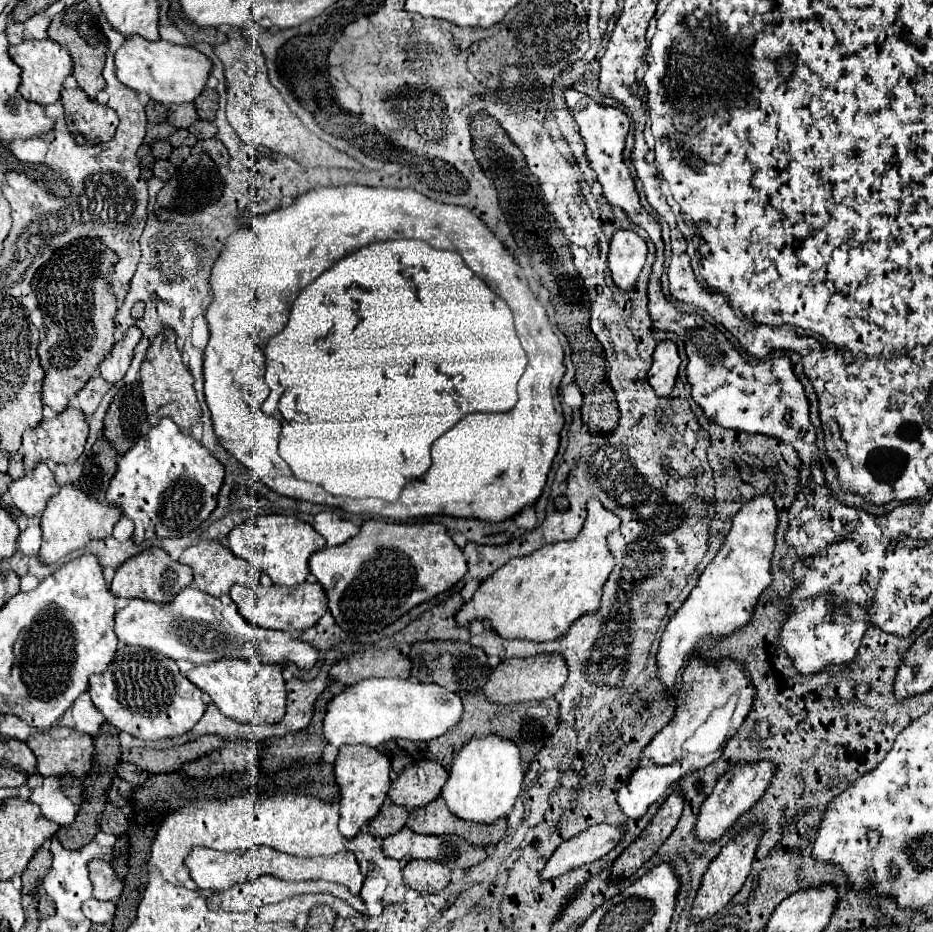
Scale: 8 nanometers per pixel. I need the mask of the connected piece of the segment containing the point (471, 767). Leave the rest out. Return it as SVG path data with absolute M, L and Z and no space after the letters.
M491 734L487 738L473 738L467 746L459 750L441 796L449 812L457 818L477 824L491 824L511 812L521 792L521 782L523 762L519 756L519 748L513 742Z

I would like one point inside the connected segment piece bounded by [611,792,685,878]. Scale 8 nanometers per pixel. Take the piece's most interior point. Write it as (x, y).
(667, 816)

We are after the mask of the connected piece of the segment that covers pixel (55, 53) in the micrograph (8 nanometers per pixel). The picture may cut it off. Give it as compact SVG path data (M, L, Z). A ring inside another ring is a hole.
M25 40L17 46L9 46L9 56L11 60L21 68L21 84L19 84L19 94L29 100L29 102L37 102L37 104L51 104L57 102L61 98L61 86L63 80L71 74L73 70L73 62L69 52L55 44L53 40Z

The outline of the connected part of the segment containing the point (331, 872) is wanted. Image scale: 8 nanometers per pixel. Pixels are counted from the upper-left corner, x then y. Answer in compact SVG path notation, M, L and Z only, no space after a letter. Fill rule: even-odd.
M259 846L259 848L251 848L251 850L243 850L243 852L231 852L231 854L219 854L217 850L191 850L191 854L187 856L185 866L191 870L191 878L197 882L197 886L201 890L215 890L217 894L221 894L223 890L239 884L239 882L247 882L247 880L255 880L259 876L271 874L275 878L281 880L289 880L289 882L301 882L301 880L327 880L327 882L337 882L349 888L351 894L359 894L361 886L363 886L363 872L355 860L353 854L335 854L331 858L295 858L289 854L283 854L279 850L267 848L267 846Z

